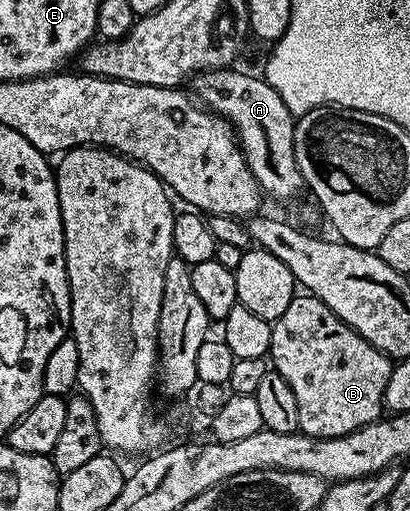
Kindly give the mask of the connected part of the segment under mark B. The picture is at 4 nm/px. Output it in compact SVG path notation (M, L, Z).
M311 295L293 297L290 307L282 311L272 327L270 365L278 375L282 375L282 379L286 379L286 383L290 383L290 391L294 391L294 399L298 403L299 432L308 437L345 437L381 420L385 412L384 392L386 383L390 383L393 364L393 358L362 339L362 335L342 323L342 319L338 319L338 315L334 315L326 303Z

